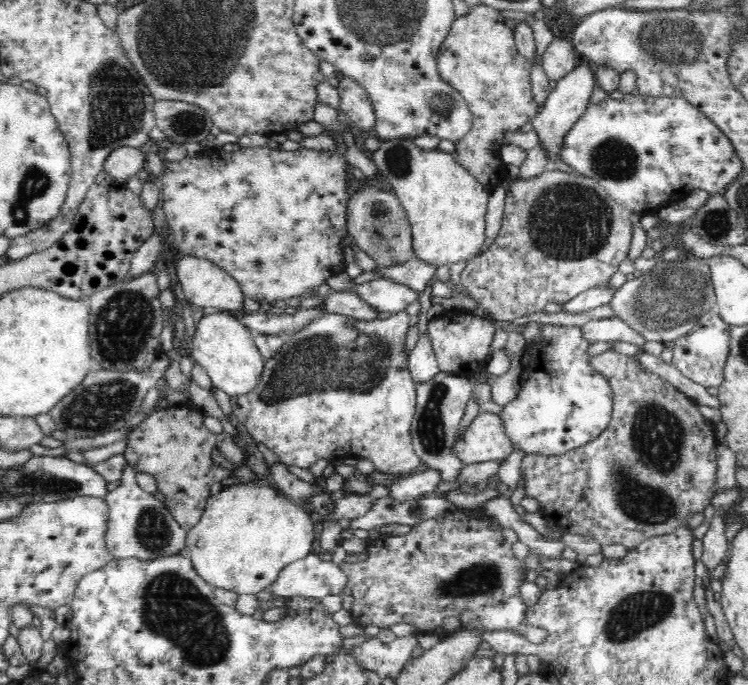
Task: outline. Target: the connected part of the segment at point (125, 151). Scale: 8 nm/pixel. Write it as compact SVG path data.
M117 146L106 153L102 159L101 170L111 176L112 180L124 185L127 176L137 174L140 168L145 167L145 155L139 147Z

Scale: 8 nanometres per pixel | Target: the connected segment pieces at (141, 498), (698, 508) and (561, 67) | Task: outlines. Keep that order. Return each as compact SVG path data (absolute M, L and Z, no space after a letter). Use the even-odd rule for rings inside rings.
M127 466L112 490L106 490L102 499L108 505L105 545L114 558L149 559L184 550L185 529L180 526L154 493L140 489L135 479L136 471Z
M605 351L590 356L586 365L607 384L610 393L611 405L606 428L586 444L570 450L526 453L521 466L525 494L540 501L547 522L559 530L590 535L597 538L602 546L622 544L631 549L642 539L671 531L695 512L702 512L714 493L717 493L718 451L714 425L702 416L698 407L684 393L657 375L643 371L628 356ZM624 522L636 522L638 526L648 526L648 530L618 528L624 526Z
M553 38L541 52L540 67L549 79L559 79L577 62L579 55L571 41Z

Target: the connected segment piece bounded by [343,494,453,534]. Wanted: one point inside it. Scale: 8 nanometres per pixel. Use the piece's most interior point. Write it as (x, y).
(389, 511)

